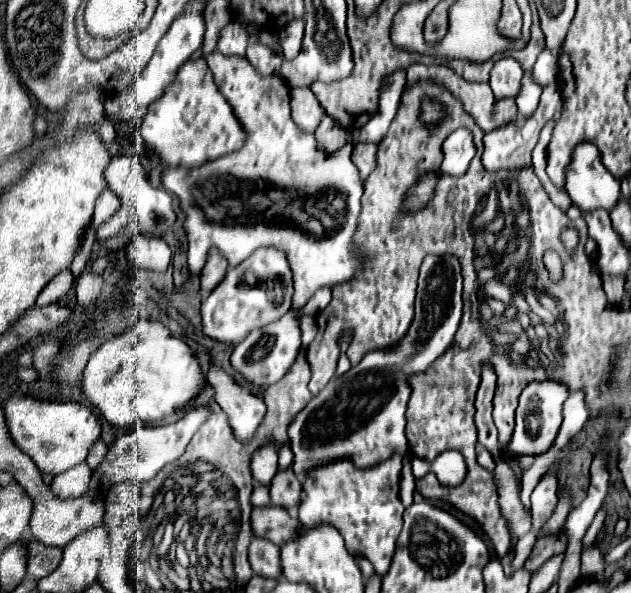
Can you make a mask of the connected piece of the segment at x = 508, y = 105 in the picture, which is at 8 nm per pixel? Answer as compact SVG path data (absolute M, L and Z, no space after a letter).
M419 62L411 64L407 68L407 82L411 84L417 78L437 78L439 82L443 82L459 100L463 100L465 110L475 118L475 122L483 128L483 132L489 132L489 130L498 128L516 118L517 106L515 106L513 98L501 98L501 100L497 100L495 94L493 94L493 90L491 90L491 86L487 82L481 82L481 84L479 82L467 82L455 70L451 70L445 64L433 64L433 66L425 66L425 64L419 64Z

